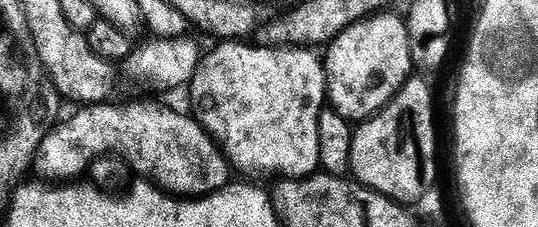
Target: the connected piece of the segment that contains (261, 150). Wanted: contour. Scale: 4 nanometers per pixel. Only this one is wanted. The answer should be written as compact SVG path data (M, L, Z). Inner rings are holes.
M227 41L218 44L217 49L207 52L200 58L198 69L194 77L190 79L187 86L189 101L193 104L191 108L192 116L196 117L197 122L209 133L209 136L223 147L223 152L230 166L241 173L254 173L257 177L265 177L270 173L273 179L296 179L298 177L310 177L318 172L321 160L319 159L319 115L321 110L326 108L327 94L325 92L325 67L320 56L317 57L312 48L309 47L290 47L284 49L270 49L267 45L256 43L242 43L238 41Z

